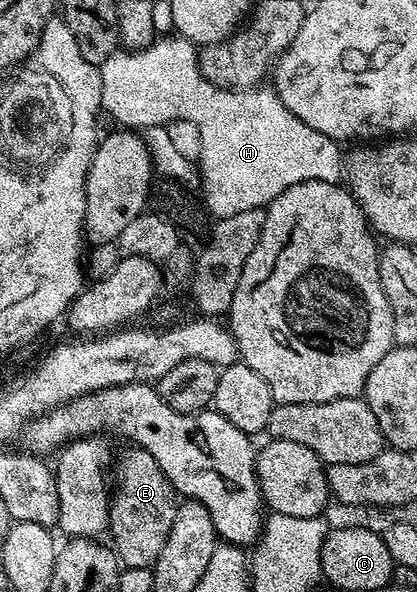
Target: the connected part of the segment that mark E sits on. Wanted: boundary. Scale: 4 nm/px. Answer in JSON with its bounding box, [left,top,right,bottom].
[107,444,178,569]

